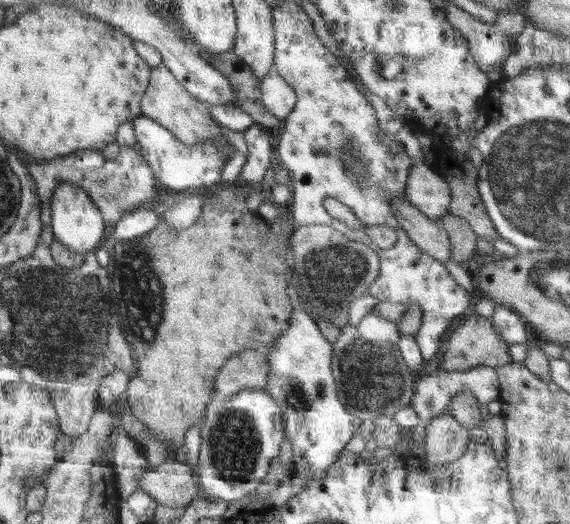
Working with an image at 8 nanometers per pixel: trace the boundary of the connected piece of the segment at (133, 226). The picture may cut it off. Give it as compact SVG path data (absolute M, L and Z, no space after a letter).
M135 208L128 214L124 214L122 219L114 225L114 240L129 241L133 238L140 238L148 234L159 223L159 215L153 208Z

